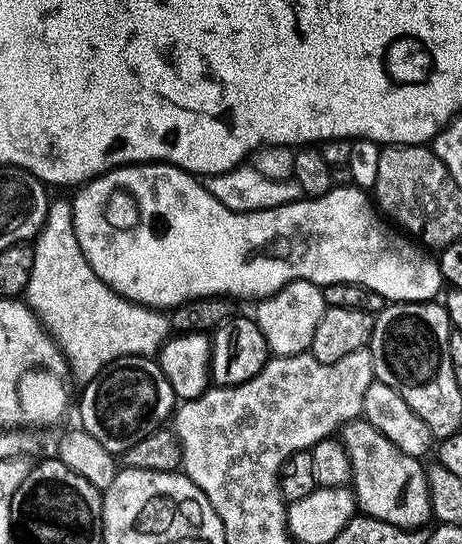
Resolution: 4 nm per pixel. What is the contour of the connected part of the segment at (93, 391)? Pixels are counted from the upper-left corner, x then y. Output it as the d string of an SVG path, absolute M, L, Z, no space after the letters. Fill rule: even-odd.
M121 355L81 390L82 400L76 403L76 411L78 407L78 415L82 418L81 430L92 433L92 437L115 457L159 430L176 407L176 396L172 385L168 385L168 377L164 377L153 358L144 355Z

